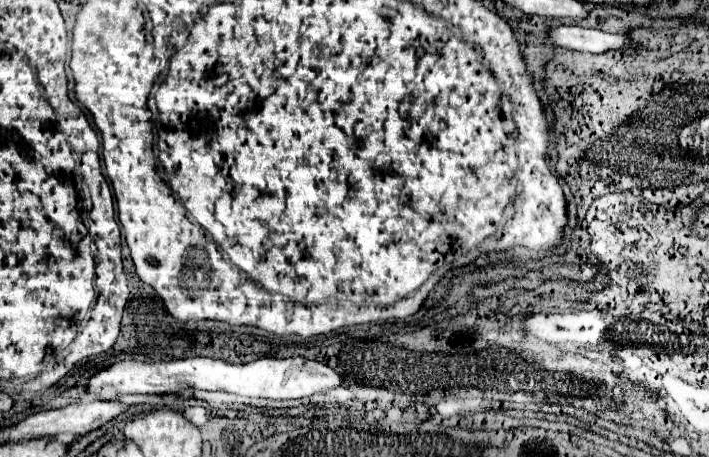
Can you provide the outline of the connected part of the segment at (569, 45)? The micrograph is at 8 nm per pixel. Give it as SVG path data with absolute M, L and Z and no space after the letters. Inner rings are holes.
M567 25L549 29L549 41L563 49L589 51L589 53L605 53L609 49L621 49L631 45L629 39L625 39L623 35L611 35L597 29L567 27Z

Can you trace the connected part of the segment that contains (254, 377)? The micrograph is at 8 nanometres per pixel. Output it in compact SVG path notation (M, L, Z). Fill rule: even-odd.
M193 357L163 363L143 363L143 361L119 361L101 371L97 371L87 383L85 393L99 397L103 401L129 399L135 395L161 395L161 393L181 393L185 389L205 389L205 391L229 391L245 397L265 397L265 399L299 399L309 397L323 389L335 389L341 385L341 375L319 361L305 357L291 359L257 359L247 365L231 365L217 359Z

